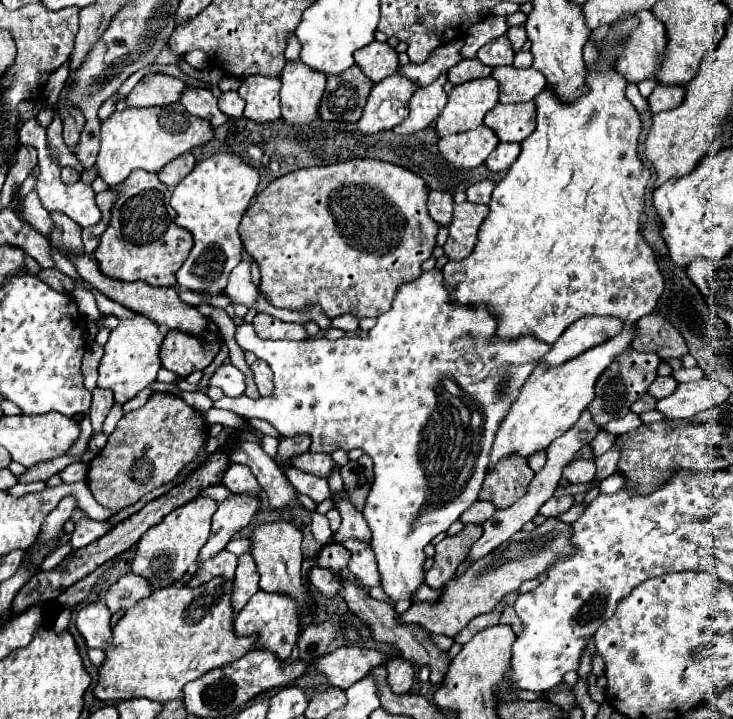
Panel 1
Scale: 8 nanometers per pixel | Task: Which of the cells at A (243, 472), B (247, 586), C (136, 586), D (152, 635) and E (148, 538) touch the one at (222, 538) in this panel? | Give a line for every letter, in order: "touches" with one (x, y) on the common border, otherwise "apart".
A: touches (247, 494)
B: apart
C: apart
D: apart
E: touches (208, 536)

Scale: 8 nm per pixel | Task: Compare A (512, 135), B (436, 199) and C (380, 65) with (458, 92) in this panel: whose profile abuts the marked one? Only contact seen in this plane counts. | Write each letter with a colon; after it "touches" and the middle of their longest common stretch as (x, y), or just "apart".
A: touches (488, 111)
B: apart
C: apart

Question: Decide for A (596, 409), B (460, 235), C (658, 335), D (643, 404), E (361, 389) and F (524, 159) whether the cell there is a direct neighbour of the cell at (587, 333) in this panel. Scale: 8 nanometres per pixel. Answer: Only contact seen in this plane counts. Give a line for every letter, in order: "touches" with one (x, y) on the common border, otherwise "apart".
A: apart
B: apart
C: apart
D: apart
E: touches (547, 353)
F: touches (587, 315)

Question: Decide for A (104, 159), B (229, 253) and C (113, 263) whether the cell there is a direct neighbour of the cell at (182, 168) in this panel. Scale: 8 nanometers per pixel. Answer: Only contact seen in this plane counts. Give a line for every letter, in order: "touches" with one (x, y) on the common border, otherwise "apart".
A: touches (172, 159)
B: touches (185, 175)
C: touches (162, 181)

